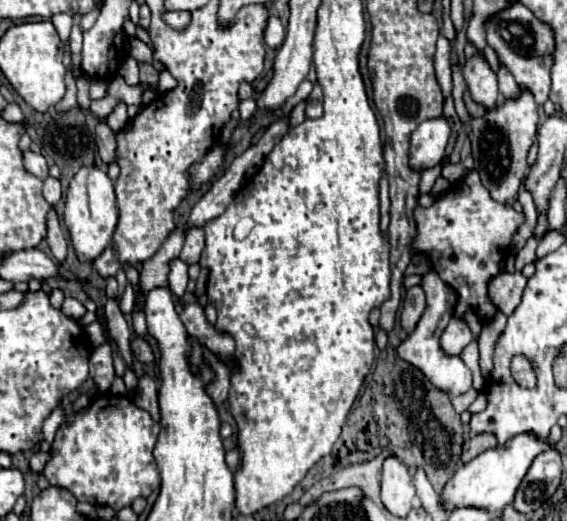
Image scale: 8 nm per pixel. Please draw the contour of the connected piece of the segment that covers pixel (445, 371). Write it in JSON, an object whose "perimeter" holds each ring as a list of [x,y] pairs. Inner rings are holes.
{"perimeter":[[[428,272],[422,278],[422,288],[426,292],[426,310],[418,322],[418,326],[414,328],[414,332],[398,346],[398,356],[406,362],[410,362],[412,366],[416,366],[418,370],[422,370],[426,374],[426,378],[430,378],[430,382],[434,382],[434,386],[438,386],[438,390],[446,392],[446,394],[464,394],[472,388],[472,372],[470,368],[462,362],[460,356],[450,356],[440,348],[440,334],[444,332],[446,324],[452,318],[452,310],[458,302],[458,294],[454,294],[454,290],[442,282],[438,278],[436,272]]]}

